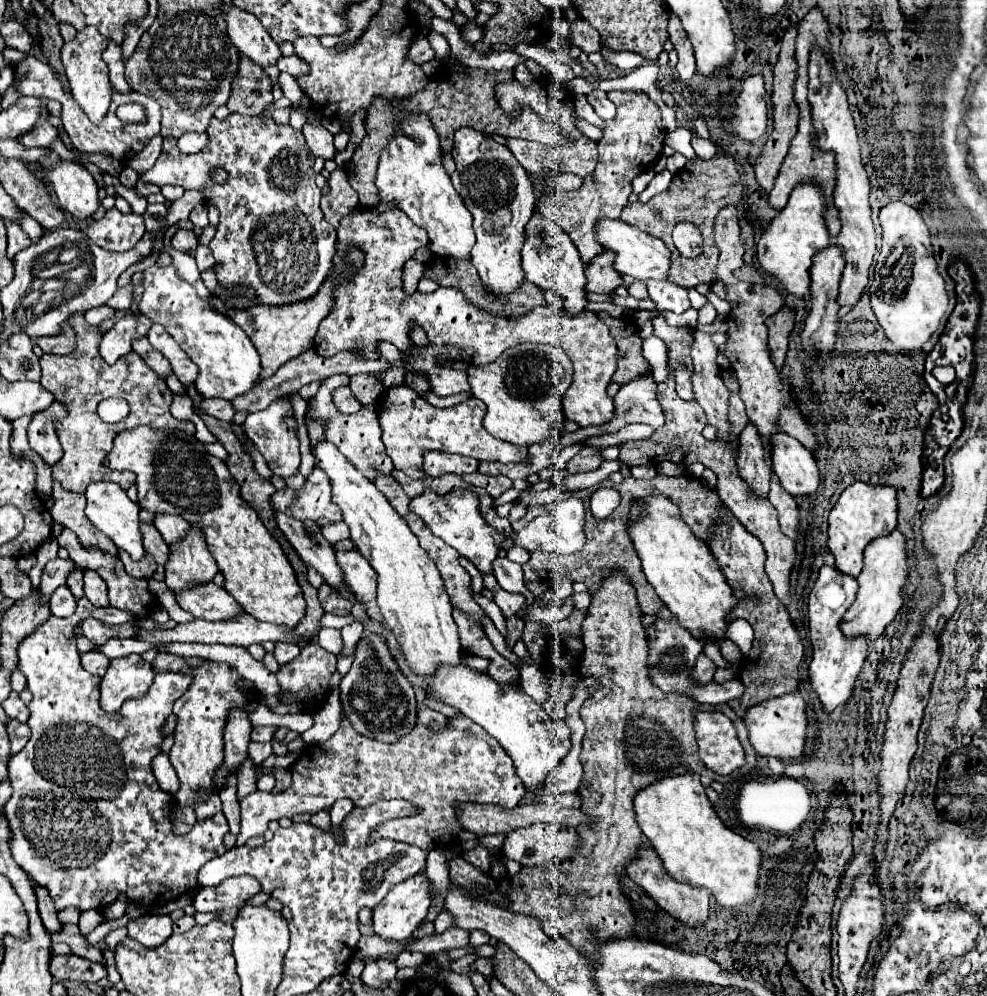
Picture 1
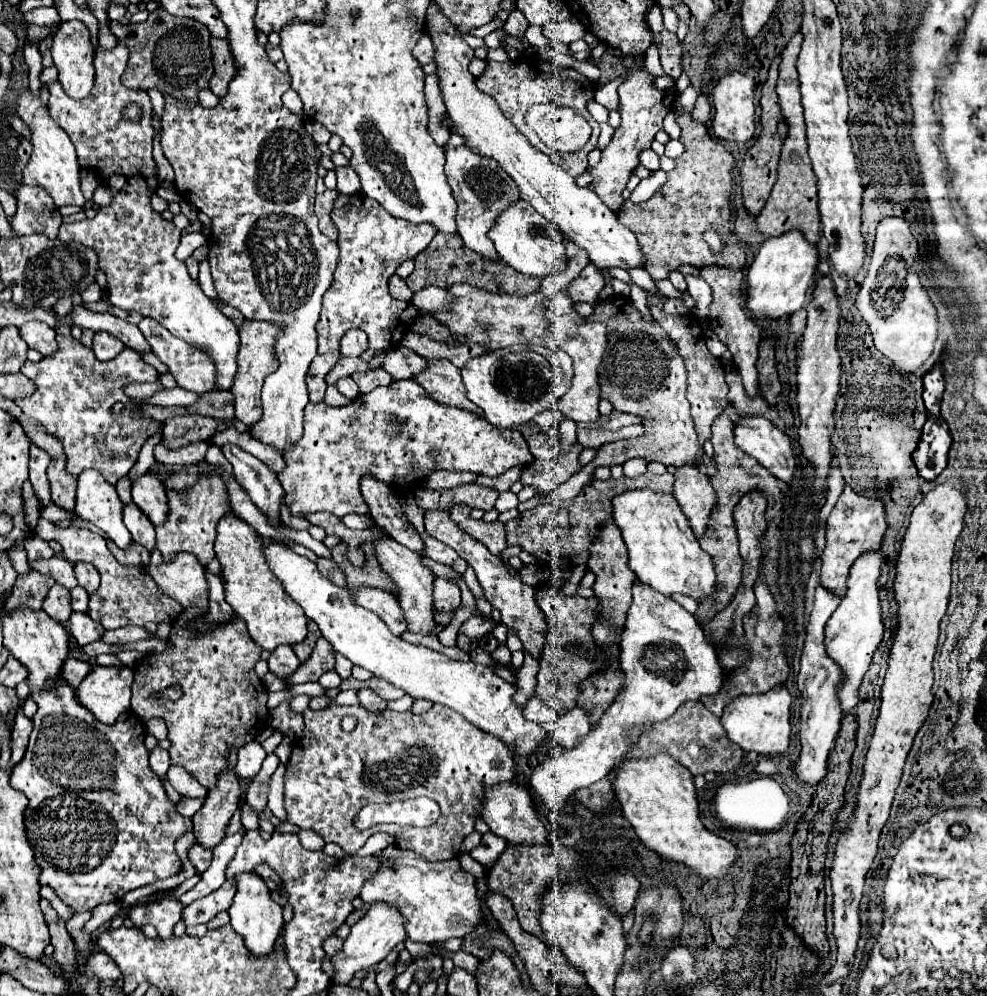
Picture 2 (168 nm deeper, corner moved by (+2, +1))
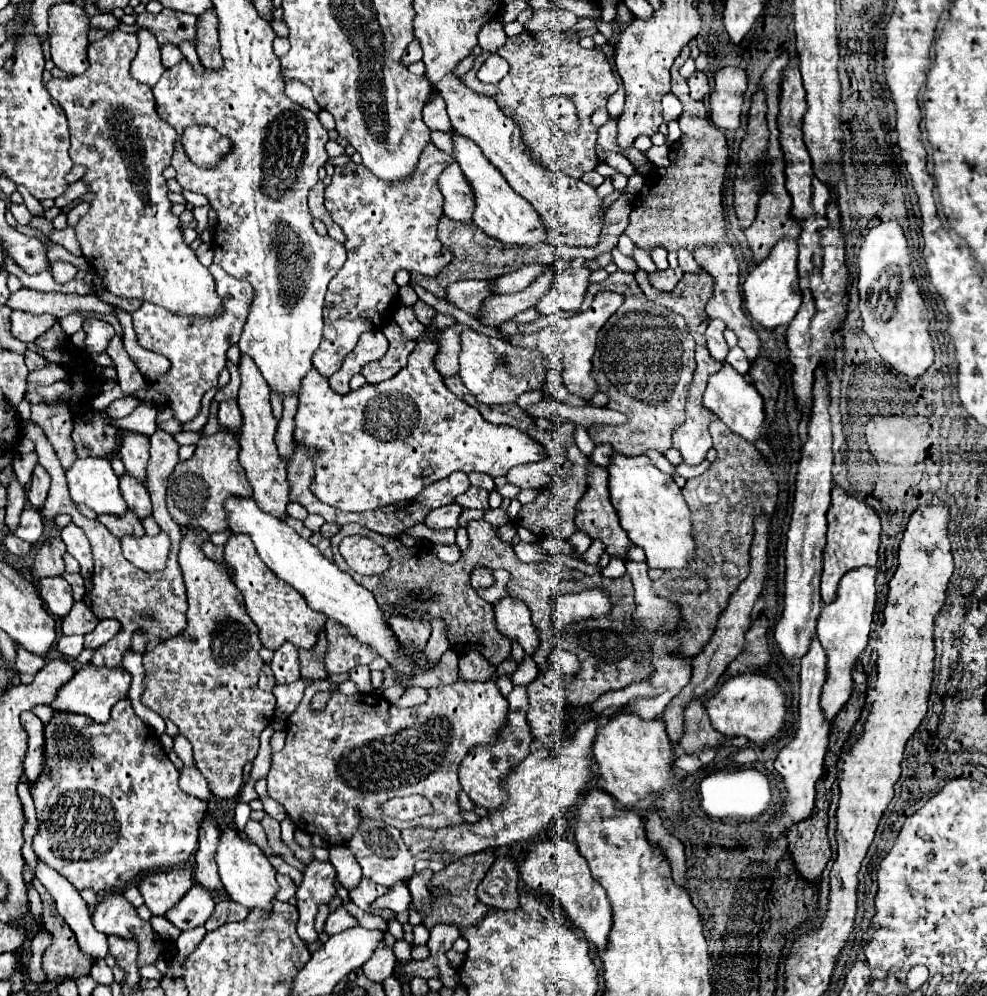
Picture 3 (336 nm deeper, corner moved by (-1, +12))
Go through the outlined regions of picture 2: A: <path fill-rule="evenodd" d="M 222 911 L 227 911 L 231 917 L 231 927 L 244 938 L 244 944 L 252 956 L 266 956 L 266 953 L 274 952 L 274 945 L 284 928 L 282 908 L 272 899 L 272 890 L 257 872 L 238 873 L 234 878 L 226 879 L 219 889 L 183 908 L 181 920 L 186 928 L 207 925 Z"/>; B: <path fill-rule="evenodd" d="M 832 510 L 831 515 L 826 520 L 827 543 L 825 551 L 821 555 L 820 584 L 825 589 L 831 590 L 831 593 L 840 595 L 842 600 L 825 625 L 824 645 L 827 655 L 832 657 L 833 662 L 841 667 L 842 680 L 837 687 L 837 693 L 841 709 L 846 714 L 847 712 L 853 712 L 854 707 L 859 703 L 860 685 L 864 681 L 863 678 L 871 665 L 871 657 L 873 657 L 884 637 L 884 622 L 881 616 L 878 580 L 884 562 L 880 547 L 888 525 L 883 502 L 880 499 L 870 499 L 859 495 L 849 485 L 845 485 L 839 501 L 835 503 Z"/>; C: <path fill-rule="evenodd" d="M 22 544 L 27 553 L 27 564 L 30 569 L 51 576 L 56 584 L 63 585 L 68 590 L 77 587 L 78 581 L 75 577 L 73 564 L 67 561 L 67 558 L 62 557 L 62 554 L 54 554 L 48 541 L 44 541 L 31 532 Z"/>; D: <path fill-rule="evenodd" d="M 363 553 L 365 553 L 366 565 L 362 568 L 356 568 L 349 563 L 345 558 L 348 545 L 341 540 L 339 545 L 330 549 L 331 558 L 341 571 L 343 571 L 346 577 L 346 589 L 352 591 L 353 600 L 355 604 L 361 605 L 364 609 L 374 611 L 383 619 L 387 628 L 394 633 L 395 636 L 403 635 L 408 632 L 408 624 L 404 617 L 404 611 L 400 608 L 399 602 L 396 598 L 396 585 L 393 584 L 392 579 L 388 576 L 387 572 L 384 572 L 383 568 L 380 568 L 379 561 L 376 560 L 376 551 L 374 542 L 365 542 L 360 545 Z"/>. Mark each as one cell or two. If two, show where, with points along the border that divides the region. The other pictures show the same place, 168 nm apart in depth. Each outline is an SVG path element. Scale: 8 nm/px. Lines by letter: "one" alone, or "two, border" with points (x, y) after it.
A: two, border (234, 878), (234, 896), (227, 910)
B: two, border (879, 550), (865, 552), (850, 566), (842, 598)
C: two, border (53, 553), (48, 558), (40, 557), (28, 560)
D: two, border (352, 591), (366, 586), (373, 586), (383, 588), (395, 596)

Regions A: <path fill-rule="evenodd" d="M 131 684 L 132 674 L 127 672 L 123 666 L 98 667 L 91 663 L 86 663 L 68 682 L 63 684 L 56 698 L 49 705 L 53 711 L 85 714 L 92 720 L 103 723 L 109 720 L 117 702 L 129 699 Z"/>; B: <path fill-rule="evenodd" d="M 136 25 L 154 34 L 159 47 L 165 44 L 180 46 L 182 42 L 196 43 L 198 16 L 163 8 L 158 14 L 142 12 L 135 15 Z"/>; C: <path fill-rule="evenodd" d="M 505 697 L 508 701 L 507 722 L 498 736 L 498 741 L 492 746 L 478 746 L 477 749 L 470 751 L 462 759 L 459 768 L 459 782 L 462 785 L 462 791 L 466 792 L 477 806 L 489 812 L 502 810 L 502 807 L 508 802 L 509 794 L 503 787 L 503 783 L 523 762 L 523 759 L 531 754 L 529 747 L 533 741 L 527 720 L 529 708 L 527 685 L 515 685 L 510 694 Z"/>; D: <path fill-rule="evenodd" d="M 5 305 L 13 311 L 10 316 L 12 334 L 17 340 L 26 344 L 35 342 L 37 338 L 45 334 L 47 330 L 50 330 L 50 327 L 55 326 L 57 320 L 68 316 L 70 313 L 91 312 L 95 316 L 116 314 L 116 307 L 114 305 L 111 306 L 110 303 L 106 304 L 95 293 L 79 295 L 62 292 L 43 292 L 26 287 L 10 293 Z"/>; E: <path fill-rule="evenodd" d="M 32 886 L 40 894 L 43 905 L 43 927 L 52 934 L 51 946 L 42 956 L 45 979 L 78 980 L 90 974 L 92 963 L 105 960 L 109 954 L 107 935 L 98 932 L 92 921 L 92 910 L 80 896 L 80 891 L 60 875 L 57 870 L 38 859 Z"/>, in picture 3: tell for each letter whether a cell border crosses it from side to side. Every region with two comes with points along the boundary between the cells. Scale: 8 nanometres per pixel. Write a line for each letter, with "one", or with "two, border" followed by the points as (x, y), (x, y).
A: one
B: one
C: one
D: two, border (13, 311), (21, 310), (37, 314), (51, 313), (57, 319)
E: two, border (35, 876), (54, 900), (55, 910), (73, 933), (74, 940), (79, 949), (91, 963)

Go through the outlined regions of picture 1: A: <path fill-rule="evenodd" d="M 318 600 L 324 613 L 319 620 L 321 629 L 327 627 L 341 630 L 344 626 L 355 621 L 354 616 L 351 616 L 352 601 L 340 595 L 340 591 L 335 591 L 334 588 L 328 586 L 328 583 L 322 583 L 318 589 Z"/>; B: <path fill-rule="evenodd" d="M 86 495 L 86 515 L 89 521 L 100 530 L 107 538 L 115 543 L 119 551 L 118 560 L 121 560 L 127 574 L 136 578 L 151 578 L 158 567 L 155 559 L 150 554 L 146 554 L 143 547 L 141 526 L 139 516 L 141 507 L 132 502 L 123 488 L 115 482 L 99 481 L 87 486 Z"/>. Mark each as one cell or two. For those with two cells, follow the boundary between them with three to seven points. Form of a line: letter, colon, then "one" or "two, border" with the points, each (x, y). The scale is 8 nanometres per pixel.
A: two, border (324, 612), (327, 611), (339, 616), (347, 615), (350, 612)
B: two, border (118, 549), (126, 551), (134, 560), (146, 555)

